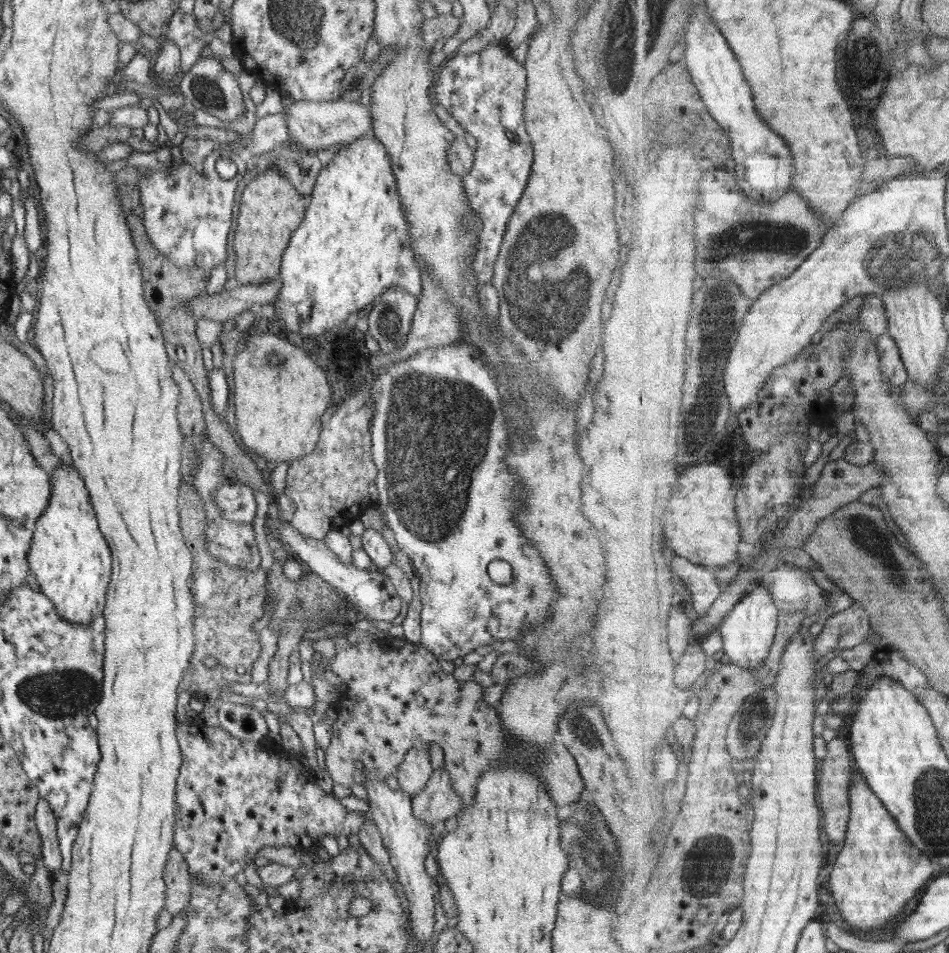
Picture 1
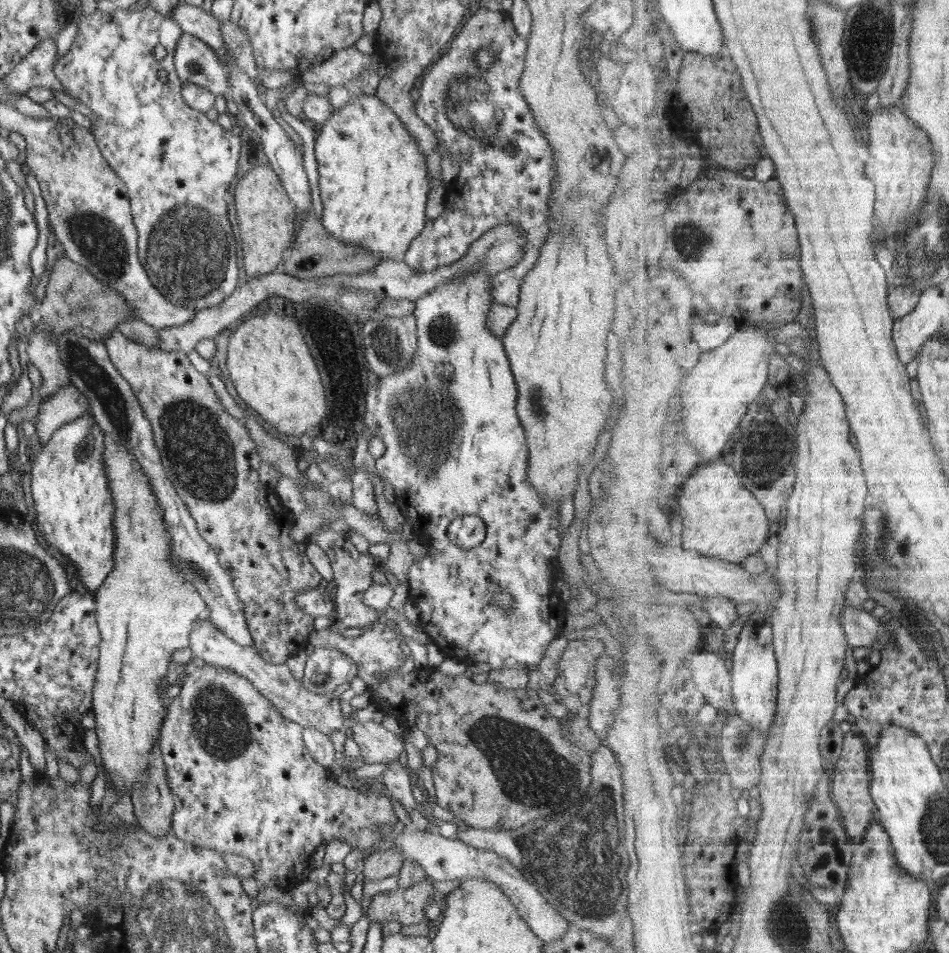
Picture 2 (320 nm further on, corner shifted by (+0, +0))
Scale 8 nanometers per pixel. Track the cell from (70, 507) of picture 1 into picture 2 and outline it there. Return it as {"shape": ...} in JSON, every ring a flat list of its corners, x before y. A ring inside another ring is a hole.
{"shape":[[91,415,61,425,31,457,30,496,37,530,73,562,79,582,93,594,113,566,113,501,103,469,104,433]]}

